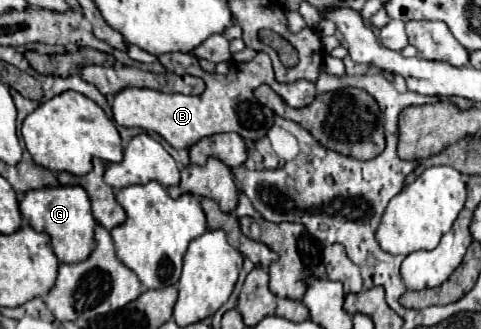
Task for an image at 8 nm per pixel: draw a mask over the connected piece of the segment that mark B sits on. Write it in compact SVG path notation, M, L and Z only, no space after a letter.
M257 52L251 62L233 64L227 74L209 74L199 66L199 60L191 54L161 54L161 62L169 72L175 74L193 74L205 80L205 92L201 96L183 96L180 93L164 93L157 90L141 90L141 88L123 88L115 94L111 110L113 120L119 126L137 126L147 132L157 132L163 136L173 148L191 148L197 140L205 136L213 136L219 132L237 132L245 140L263 138L263 124L255 122L257 100L253 96L255 88L261 84L271 86L291 108L303 108L311 104L317 96L315 84L307 80L297 80L295 84L279 84L273 76L271 60L265 52Z

